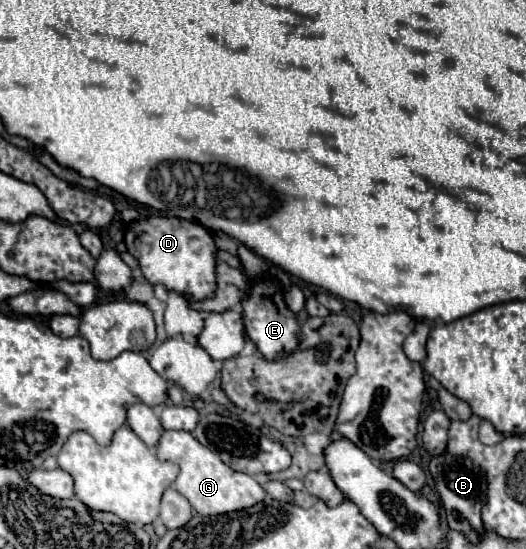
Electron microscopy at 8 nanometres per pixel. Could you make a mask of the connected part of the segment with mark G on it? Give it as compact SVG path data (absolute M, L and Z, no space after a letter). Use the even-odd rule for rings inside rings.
M165 430L157 442L155 454L159 460L169 460L179 464L181 472L175 480L175 490L179 490L189 500L193 510L197 510L203 516L243 510L265 498L265 490L255 482L253 476L231 470L227 464L223 464L223 460L215 452L203 446L191 432Z

